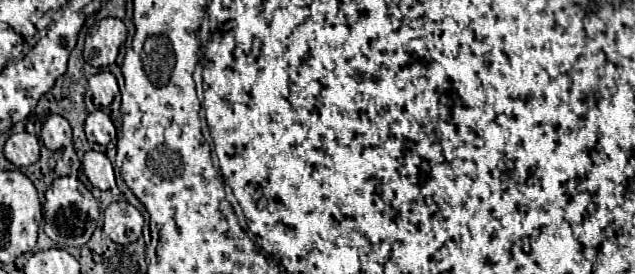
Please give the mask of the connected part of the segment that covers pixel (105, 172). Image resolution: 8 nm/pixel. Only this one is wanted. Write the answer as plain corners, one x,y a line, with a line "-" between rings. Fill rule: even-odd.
87,152
83,156
83,172
89,178
89,182
101,191
113,190
113,195
118,198
120,191
116,184
113,166
109,158
103,152

